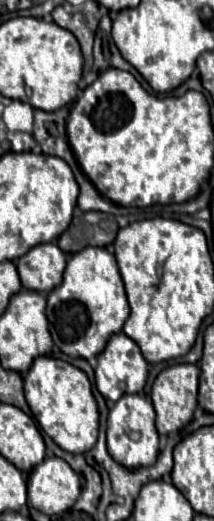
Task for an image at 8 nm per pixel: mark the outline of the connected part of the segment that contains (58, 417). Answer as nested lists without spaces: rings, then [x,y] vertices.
[[[39,357],[25,375],[25,399],[41,429],[69,453],[85,453],[97,441],[99,413],[87,375],[67,361]]]

